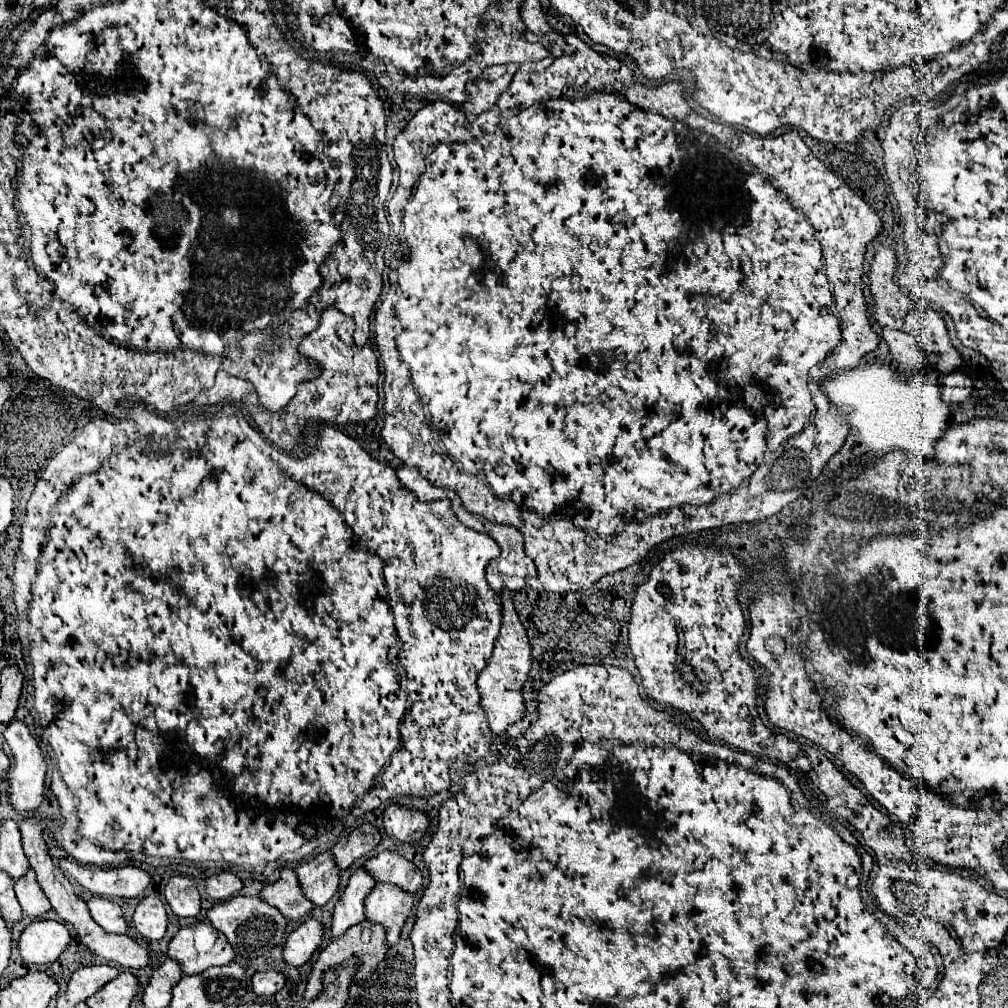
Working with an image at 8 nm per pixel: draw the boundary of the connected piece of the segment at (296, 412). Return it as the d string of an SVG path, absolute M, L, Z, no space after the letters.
M327 308L321 314L321 322L319 326L307 334L301 344L299 344L299 352L307 358L317 360L323 366L323 372L319 378L309 380L305 384L297 386L297 394L295 398L281 410L277 412L269 412L261 406L261 402L257 400L257 392L253 388L253 384L233 378L229 376L229 382L225 382L225 386L229 388L229 396L223 402L237 402L243 404L245 412L251 414L255 426L279 448L291 452L295 448L295 444L301 438L301 432L305 428L309 428L309 422L335 422L335 424L347 424L347 422L367 422L375 416L377 408L377 388L373 384L377 384L379 378L379 368L377 368L377 358L371 350L369 344L365 344L363 348L357 348L353 342L353 320L345 314L341 314L337 308Z

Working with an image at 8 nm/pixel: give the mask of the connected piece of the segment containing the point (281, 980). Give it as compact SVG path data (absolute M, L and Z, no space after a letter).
M273 970L255 972L255 976L251 978L251 986L253 986L253 992L257 996L269 998L269 996L277 994L285 986L285 976L281 972L273 972Z

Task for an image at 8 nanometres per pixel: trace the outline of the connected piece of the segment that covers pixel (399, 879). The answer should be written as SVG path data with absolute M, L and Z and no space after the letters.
M391 850L379 852L375 858L367 860L363 868L369 870L369 876L373 876L375 882L397 884L405 892L417 892L423 884L421 872L401 854Z

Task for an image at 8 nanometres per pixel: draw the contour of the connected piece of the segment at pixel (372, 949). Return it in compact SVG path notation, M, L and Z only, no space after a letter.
M367 920L355 924L355 926L349 928L341 938L333 940L327 948L321 950L321 954L319 954L317 962L313 964L313 970L311 970L309 978L307 978L307 986L305 986L303 998L305 998L305 1000L315 1000L315 996L317 996L319 992L323 992L323 974L327 972L327 968L339 966L339 964L343 964L345 960L349 960L351 956L359 958L359 962L361 962L361 966L359 966L357 972L355 972L353 984L363 982L367 976L371 976L373 968L385 958L385 952L387 952L387 950L389 950L389 948L387 948L387 944L385 944L385 930L383 930L379 924L373 924L373 922L367 922Z

